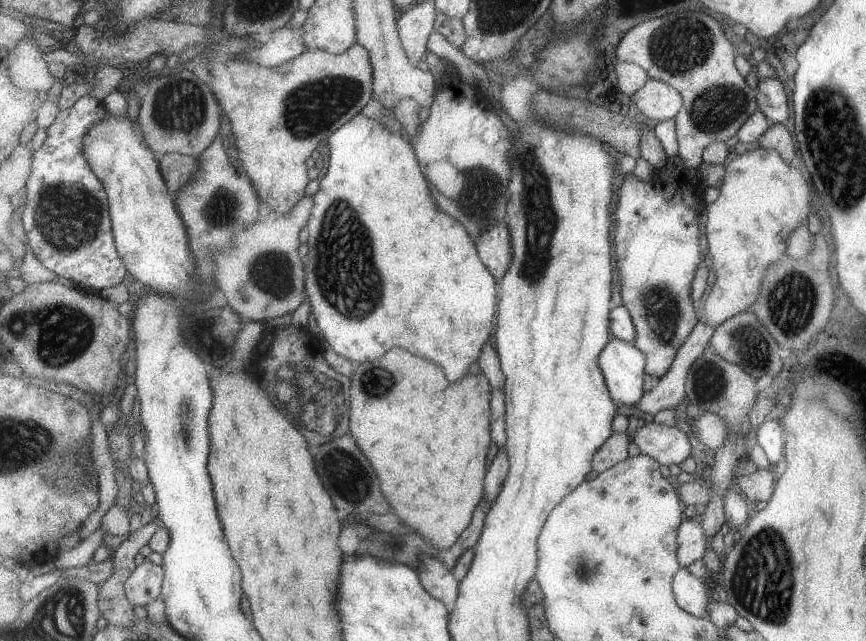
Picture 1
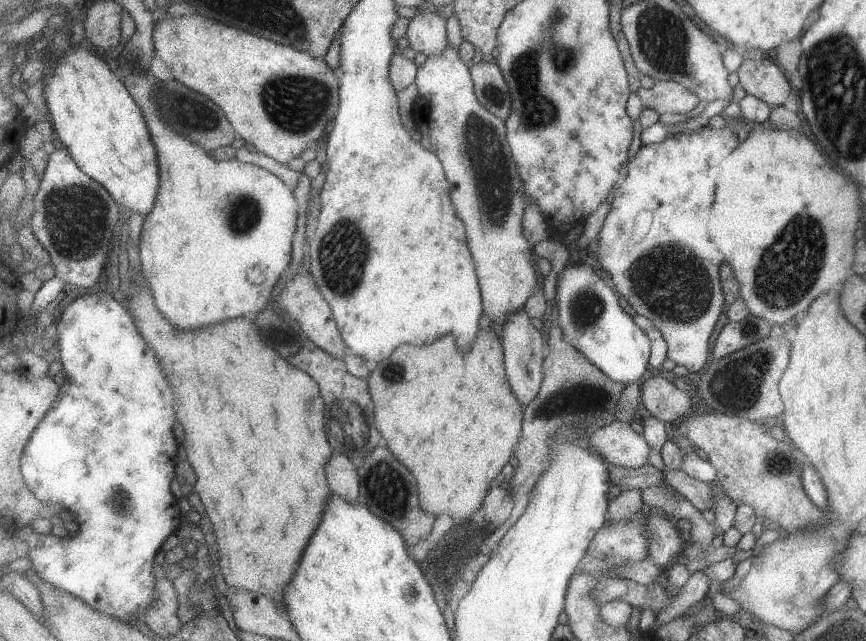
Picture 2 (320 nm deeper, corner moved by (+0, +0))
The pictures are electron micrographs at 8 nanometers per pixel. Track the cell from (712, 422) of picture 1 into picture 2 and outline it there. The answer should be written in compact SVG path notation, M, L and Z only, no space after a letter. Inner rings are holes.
M657 373L643 381L641 399L649 414L662 422L680 423L684 416L691 416L693 399L683 386L659 376Z

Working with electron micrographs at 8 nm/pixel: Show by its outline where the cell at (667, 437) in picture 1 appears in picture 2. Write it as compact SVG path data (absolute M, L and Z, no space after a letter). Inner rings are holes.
M618 420L594 430L589 448L613 465L633 469L646 466L651 454L647 440L637 434L631 424Z

